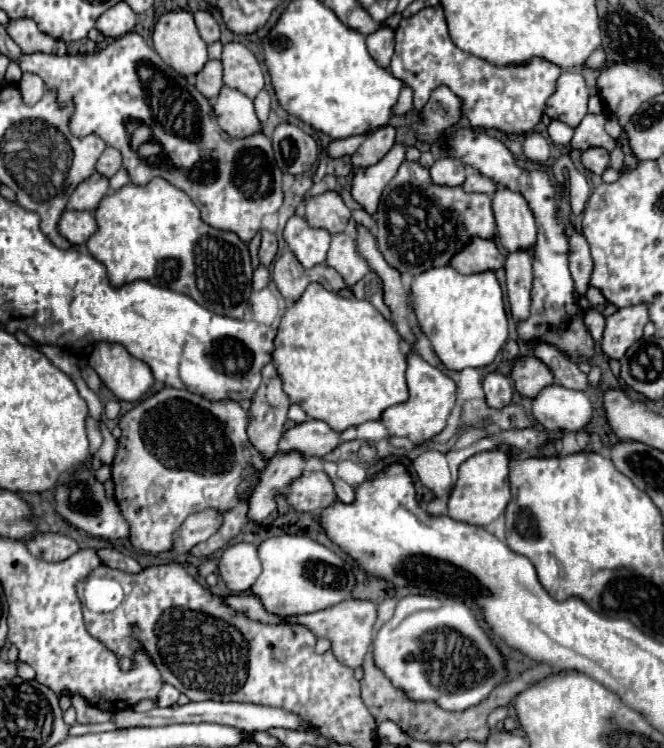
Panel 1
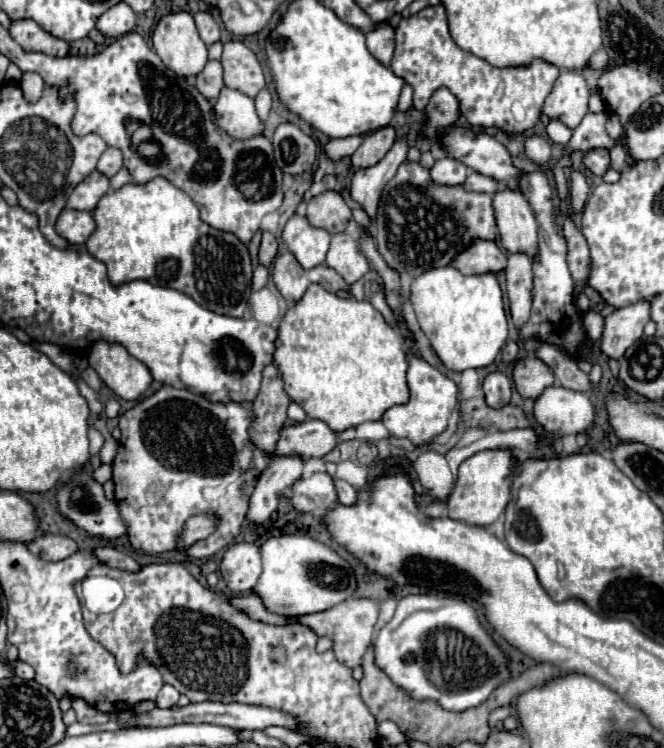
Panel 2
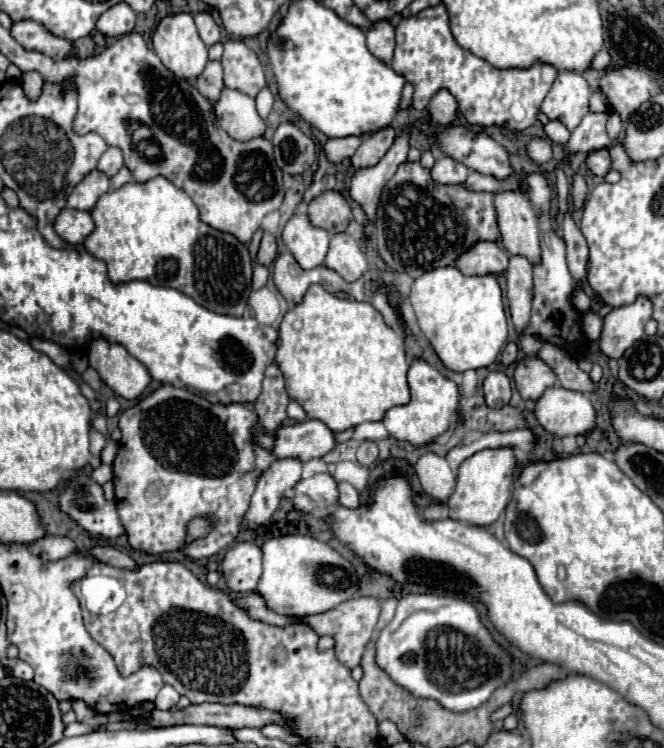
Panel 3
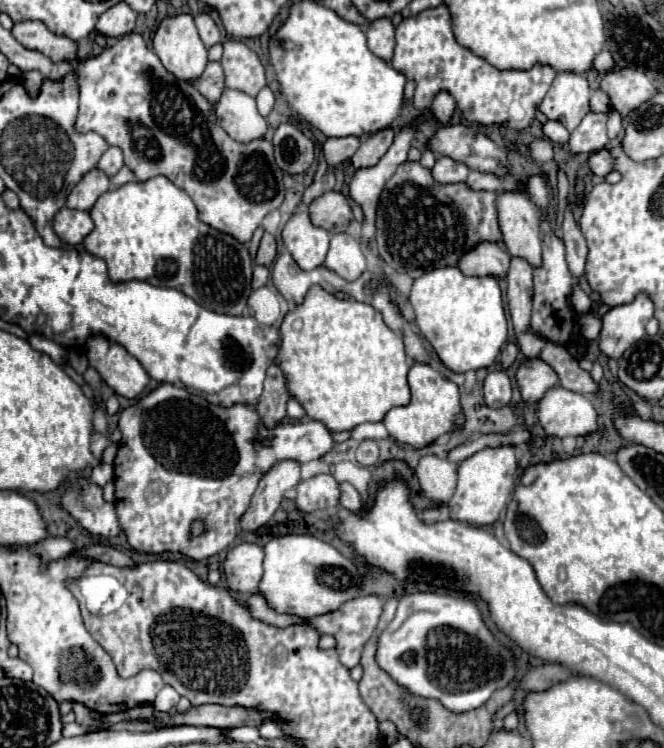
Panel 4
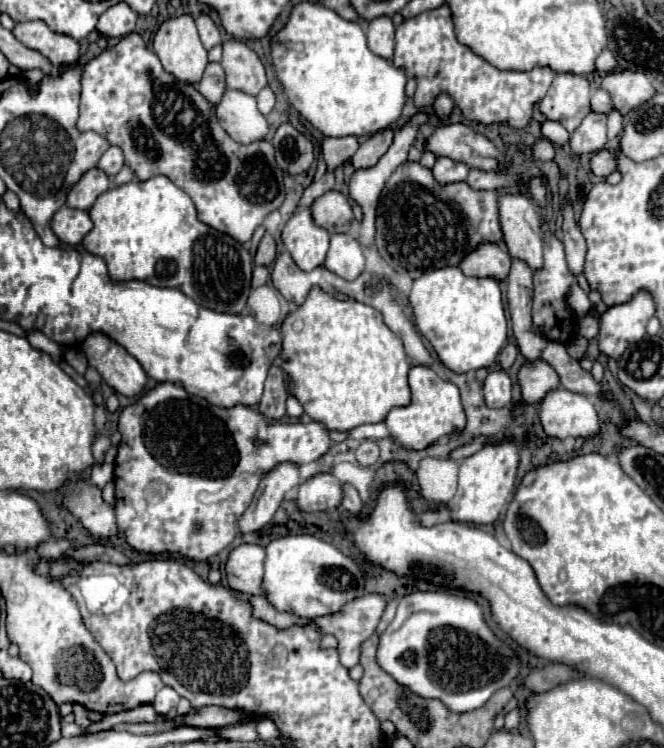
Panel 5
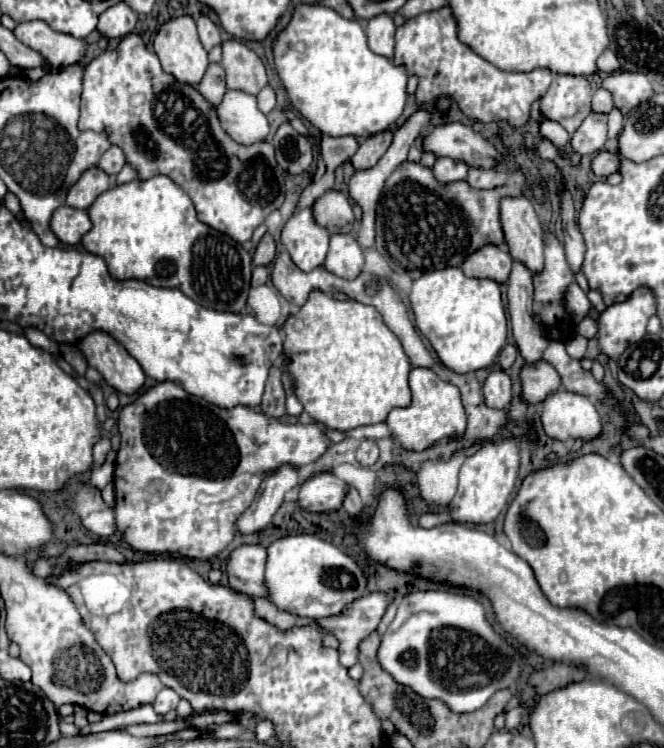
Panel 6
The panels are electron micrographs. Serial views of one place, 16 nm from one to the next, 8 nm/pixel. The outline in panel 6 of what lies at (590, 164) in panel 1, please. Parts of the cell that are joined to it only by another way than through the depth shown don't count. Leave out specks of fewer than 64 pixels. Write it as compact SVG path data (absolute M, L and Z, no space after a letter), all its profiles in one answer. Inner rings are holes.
M606 150L598 152L598 156L592 160L592 170L596 176L610 176L620 170L620 158L618 154L610 154Z

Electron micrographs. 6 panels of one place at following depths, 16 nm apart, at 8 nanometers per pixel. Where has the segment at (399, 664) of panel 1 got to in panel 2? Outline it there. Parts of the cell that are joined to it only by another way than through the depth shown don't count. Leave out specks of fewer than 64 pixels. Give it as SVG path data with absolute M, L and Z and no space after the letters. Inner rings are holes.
M410 594L400 598L394 618L374 640L374 656L378 668L412 698L436 700L452 712L480 706L510 678L508 654L484 630L476 610L466 600L450 594Z

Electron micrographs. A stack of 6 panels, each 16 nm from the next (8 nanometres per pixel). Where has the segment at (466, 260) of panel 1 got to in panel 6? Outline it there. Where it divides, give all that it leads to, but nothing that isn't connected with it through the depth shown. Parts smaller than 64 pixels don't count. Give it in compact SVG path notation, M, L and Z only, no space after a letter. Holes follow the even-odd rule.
M484 246L480 252L474 252L468 256L468 260L462 264L462 270L466 276L472 278L490 278L498 284L506 284L512 270L512 256L508 256L506 248L500 246Z

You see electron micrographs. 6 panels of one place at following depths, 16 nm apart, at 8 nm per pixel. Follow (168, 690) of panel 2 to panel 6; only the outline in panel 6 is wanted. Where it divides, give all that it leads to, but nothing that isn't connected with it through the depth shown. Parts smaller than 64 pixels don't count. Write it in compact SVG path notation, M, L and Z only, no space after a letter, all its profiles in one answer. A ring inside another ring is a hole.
M164 688L164 690L158 694L156 702L154 702L154 710L156 710L156 714L164 716L166 712L170 712L170 710L176 710L178 702L180 702L180 696L178 696L176 692L172 692L170 688Z

